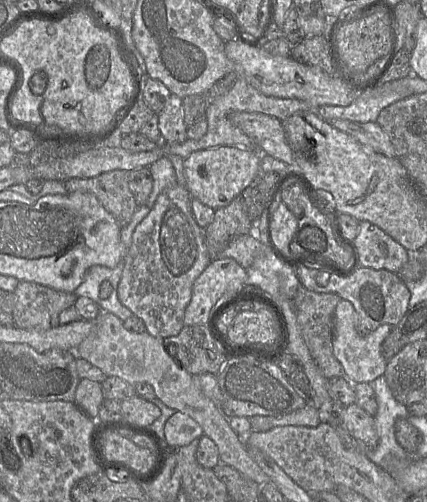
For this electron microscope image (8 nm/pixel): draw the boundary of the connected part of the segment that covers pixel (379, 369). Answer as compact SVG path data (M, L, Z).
M342 299L334 314L333 353L343 367L345 377L351 383L372 383L384 375L388 361L381 353L384 340L393 330L393 326L383 324L368 335L362 336L357 331L358 315L353 304Z

